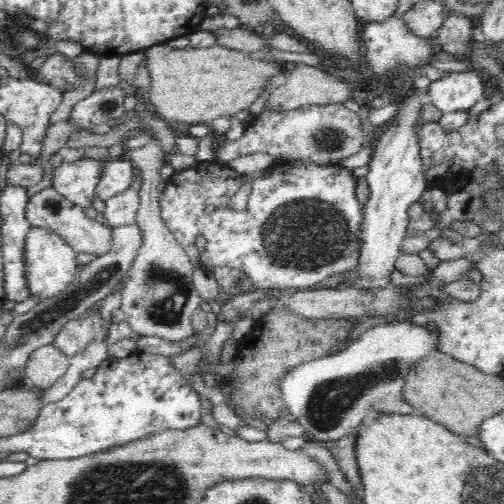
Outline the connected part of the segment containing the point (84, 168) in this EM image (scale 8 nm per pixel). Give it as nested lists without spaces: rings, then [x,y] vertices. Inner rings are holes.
[[[102,157],[81,158],[73,163],[63,161],[58,169],[53,170],[52,187],[85,209],[91,206],[107,160],[107,157]]]

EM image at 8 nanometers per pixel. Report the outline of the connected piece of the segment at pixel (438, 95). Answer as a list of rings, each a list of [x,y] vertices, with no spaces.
[[[470,66],[467,72],[450,72],[446,76],[442,76],[440,79],[433,79],[430,86],[426,90],[429,96],[429,102],[436,106],[442,113],[456,112],[456,110],[470,110],[476,102],[482,100],[484,96],[484,77],[481,76],[480,71]]]

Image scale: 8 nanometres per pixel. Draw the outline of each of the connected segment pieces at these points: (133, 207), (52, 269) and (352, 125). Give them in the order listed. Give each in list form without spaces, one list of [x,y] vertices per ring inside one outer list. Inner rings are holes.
[[[130,186],[126,192],[105,201],[106,222],[111,227],[126,226],[136,221],[139,191]]]
[[[31,226],[26,236],[26,279],[30,285],[32,297],[44,300],[57,295],[76,274],[77,266],[83,260],[67,242],[64,242],[58,234],[42,227]]]
[[[342,103],[326,106],[304,106],[290,112],[267,112],[254,117],[245,128],[244,134],[236,140],[215,136],[220,146],[215,158],[230,162],[238,156],[252,153],[267,153],[275,159],[312,159],[316,163],[336,163],[360,151],[363,137],[363,124],[359,114],[349,110]]]

